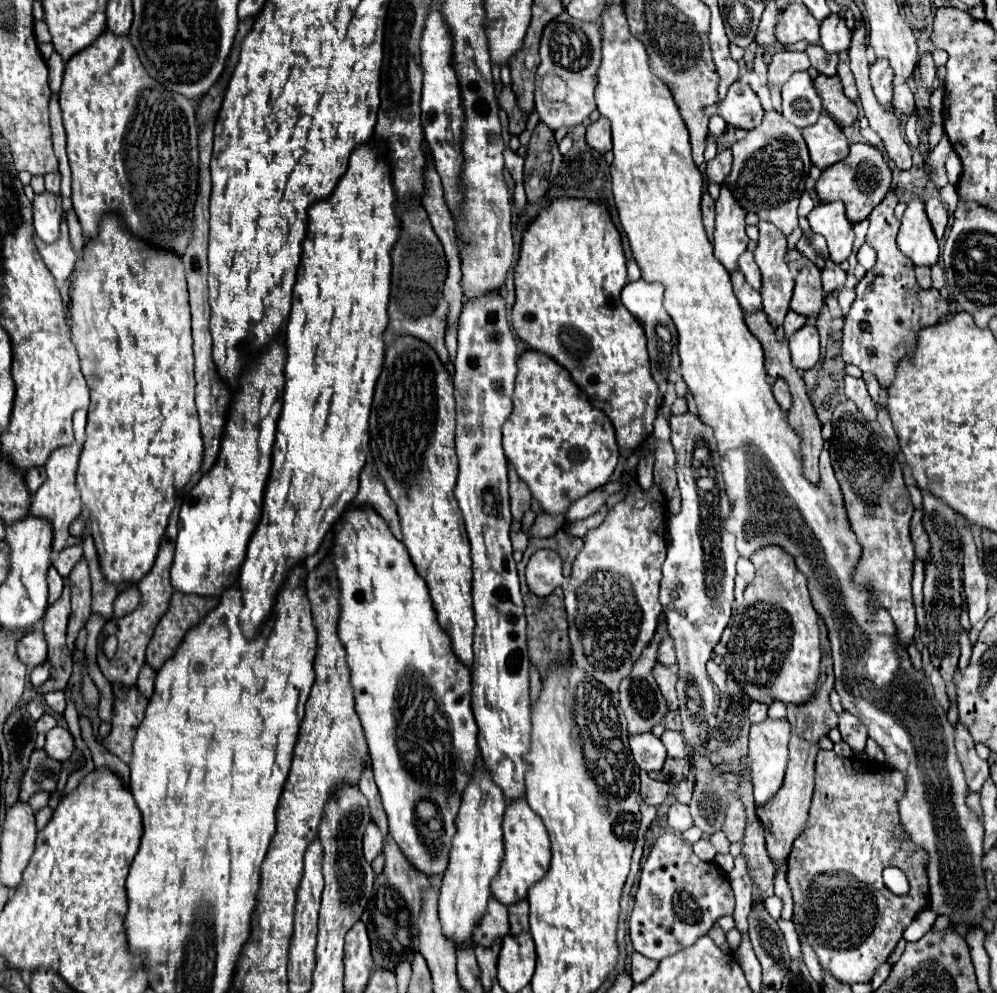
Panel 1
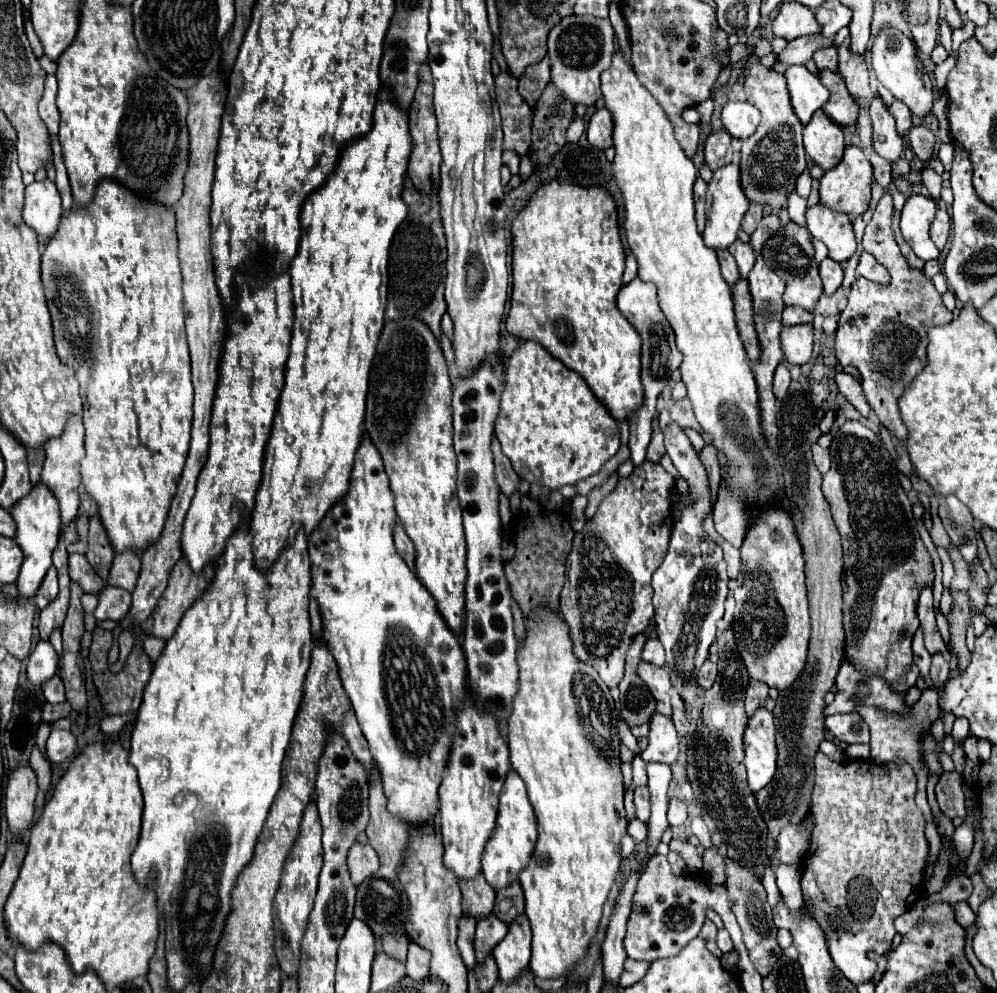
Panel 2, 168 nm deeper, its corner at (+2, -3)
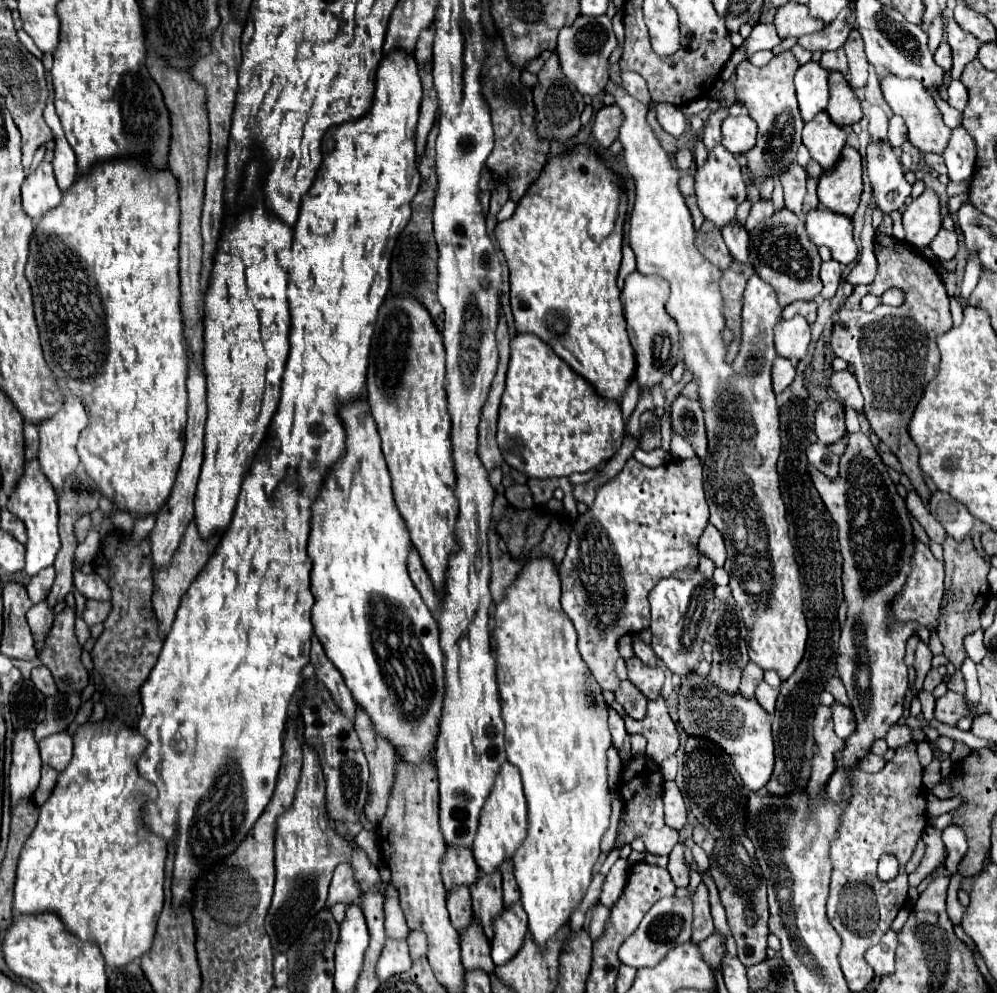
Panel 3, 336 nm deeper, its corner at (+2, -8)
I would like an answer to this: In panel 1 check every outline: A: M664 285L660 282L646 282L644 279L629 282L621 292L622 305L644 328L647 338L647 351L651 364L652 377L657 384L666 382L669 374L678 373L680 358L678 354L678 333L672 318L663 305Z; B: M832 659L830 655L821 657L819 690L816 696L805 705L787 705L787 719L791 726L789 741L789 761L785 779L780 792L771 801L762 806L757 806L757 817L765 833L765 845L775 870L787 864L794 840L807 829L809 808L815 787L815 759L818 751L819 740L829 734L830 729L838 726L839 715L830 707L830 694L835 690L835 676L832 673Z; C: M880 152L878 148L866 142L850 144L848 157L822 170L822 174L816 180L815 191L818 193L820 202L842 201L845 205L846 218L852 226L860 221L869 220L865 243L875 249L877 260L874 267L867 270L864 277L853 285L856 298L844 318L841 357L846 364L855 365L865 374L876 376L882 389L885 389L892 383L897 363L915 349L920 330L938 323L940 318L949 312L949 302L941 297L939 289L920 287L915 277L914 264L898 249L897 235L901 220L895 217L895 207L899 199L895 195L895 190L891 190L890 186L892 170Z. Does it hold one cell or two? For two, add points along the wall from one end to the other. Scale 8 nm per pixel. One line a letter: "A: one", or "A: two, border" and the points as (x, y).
A: one
B: one
C: two, border (890, 189), (869, 213), (867, 218)

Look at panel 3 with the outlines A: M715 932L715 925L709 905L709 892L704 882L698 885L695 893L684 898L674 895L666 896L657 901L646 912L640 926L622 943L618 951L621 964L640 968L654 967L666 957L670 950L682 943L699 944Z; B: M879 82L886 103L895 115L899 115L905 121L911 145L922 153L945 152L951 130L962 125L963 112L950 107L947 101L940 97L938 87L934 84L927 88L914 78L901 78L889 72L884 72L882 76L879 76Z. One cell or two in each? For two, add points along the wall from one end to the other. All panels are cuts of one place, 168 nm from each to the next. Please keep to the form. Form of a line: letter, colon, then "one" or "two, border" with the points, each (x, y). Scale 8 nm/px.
A: two, border (691, 896), (693, 907), (691, 941)
B: two, border (928, 88), (927, 91), (941, 113), (944, 124), (950, 130)

